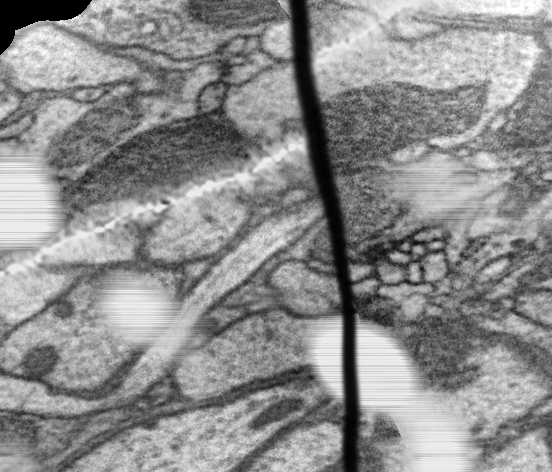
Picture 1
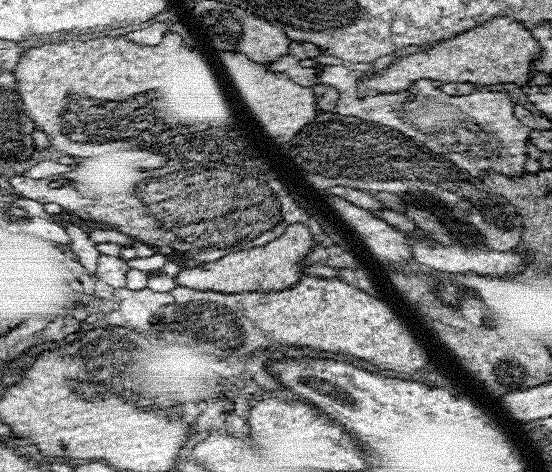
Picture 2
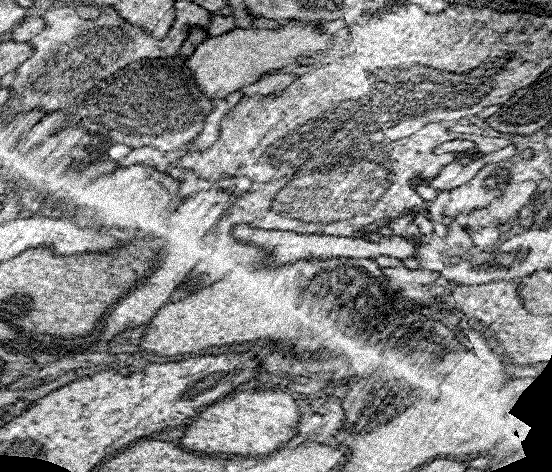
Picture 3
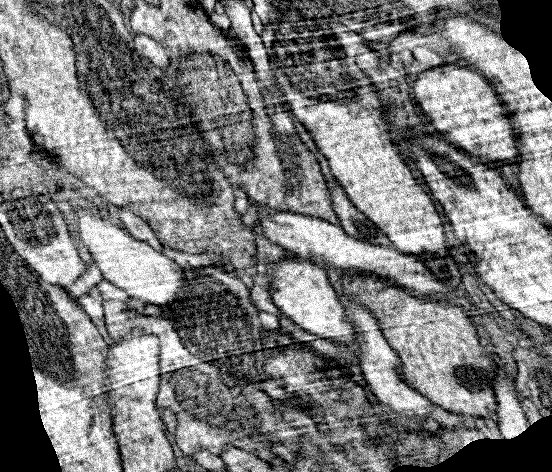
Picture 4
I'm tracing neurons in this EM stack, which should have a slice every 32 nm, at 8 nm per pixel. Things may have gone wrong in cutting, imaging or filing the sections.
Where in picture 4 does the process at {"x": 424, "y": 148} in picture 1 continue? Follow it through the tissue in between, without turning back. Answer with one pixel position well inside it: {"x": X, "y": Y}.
{"x": 148, "y": 46}

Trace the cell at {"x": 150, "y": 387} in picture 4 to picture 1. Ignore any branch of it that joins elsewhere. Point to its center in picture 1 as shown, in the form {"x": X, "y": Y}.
{"x": 43, "y": 59}

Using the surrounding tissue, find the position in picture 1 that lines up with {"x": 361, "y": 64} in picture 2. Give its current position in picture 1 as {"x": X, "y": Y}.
{"x": 183, "y": 63}

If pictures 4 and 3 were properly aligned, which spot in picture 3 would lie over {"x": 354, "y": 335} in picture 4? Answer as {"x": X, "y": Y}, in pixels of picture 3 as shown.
{"x": 95, "y": 229}

